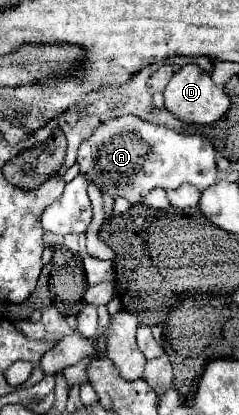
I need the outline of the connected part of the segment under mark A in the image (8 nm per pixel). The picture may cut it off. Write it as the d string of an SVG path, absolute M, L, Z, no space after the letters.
M118 117L98 127L94 135L80 145L80 171L88 175L102 191L112 197L126 197L130 203L140 203L144 193L154 187L176 189L184 183L200 191L216 183L216 149L210 139L202 135L184 135L168 127L146 123L138 117Z

